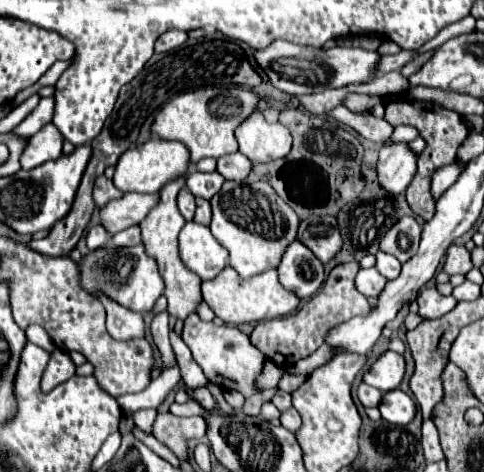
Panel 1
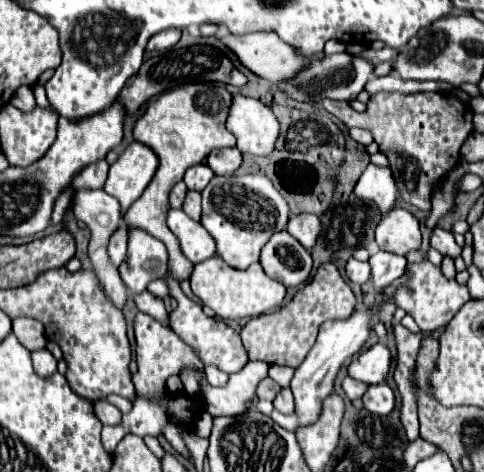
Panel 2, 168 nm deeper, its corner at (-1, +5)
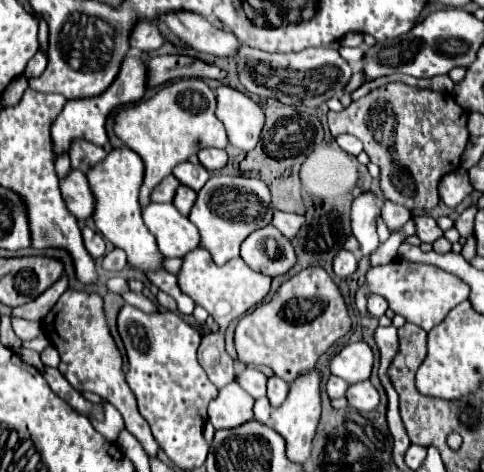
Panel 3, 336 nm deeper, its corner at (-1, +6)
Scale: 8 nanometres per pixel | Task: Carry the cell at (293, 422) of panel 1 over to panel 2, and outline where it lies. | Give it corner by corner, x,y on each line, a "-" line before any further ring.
282,388
276,398
274,398
274,408
282,414
292,414
294,412
294,398
292,398
292,392
290,388

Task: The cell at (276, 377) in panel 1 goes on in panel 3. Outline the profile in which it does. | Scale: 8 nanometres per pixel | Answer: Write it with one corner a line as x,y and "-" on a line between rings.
234,379
218,391
216,399
210,401
208,421
214,429
232,429
234,425
242,425
252,419
252,405
254,399

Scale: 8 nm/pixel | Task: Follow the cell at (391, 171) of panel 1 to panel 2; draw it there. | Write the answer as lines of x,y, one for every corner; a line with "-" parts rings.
370,164
360,176
354,188
354,194
364,202
372,202
376,210
380,210
382,216
386,216
394,208
394,202
398,198
392,170
388,166
380,168
380,166

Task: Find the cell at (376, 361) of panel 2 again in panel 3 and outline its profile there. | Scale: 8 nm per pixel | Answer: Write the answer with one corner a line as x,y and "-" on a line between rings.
348,343
330,363
330,371
348,383
370,379
374,367
374,353
368,343

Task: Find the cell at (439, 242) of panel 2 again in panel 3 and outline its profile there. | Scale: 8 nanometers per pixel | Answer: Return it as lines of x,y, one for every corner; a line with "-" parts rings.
414,215
414,221
416,221
416,229
418,229
416,235
424,243
434,243
434,241
438,241
444,235
442,229
438,227
438,223
432,217
428,217
428,215
420,215
420,217

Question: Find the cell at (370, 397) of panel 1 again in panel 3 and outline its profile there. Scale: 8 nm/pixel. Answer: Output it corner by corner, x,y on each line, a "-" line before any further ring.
330,377
330,379
328,379
328,383
326,383
326,391
328,391
330,399
344,397
344,395
346,395
346,391
348,391
348,387
350,387
350,383
346,383
346,381
344,381
344,379
340,379
340,377

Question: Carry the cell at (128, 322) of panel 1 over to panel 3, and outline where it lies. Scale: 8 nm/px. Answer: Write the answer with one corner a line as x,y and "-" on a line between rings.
70,171
70,175
60,181
60,189
62,189
62,199
64,199
66,207
68,207
68,211
78,221
90,219
94,215
96,197
94,197
84,173

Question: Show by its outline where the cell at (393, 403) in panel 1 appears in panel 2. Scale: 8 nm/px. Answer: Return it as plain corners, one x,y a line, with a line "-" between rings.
384,382
376,384
376,386
368,386
368,390
362,396
362,404
368,412
378,414
378,416
386,416
394,408
394,392

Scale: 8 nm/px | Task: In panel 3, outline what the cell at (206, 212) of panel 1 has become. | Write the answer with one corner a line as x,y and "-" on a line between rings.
180,185
180,189
176,191
176,197
174,197
176,209
178,209
182,215
190,215
194,203
196,203
196,191
188,189
186,185

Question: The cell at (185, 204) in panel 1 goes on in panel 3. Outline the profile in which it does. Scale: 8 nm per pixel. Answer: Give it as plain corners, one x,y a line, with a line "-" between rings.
174,175
166,177
166,179
154,189
152,201
154,201
154,203
172,203
178,187
180,187
180,181
178,181

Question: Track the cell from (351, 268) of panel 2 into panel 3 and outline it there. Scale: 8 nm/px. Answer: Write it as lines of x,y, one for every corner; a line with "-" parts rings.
340,251
334,259
334,273
338,277
350,277
358,269
358,259
350,251

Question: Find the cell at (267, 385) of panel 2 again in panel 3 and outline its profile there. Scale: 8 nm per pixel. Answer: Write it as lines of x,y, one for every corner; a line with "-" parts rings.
246,367
240,375
238,375
238,381
240,385
254,397
254,399
260,399
266,395
266,375
260,373
258,369
252,369
252,367

